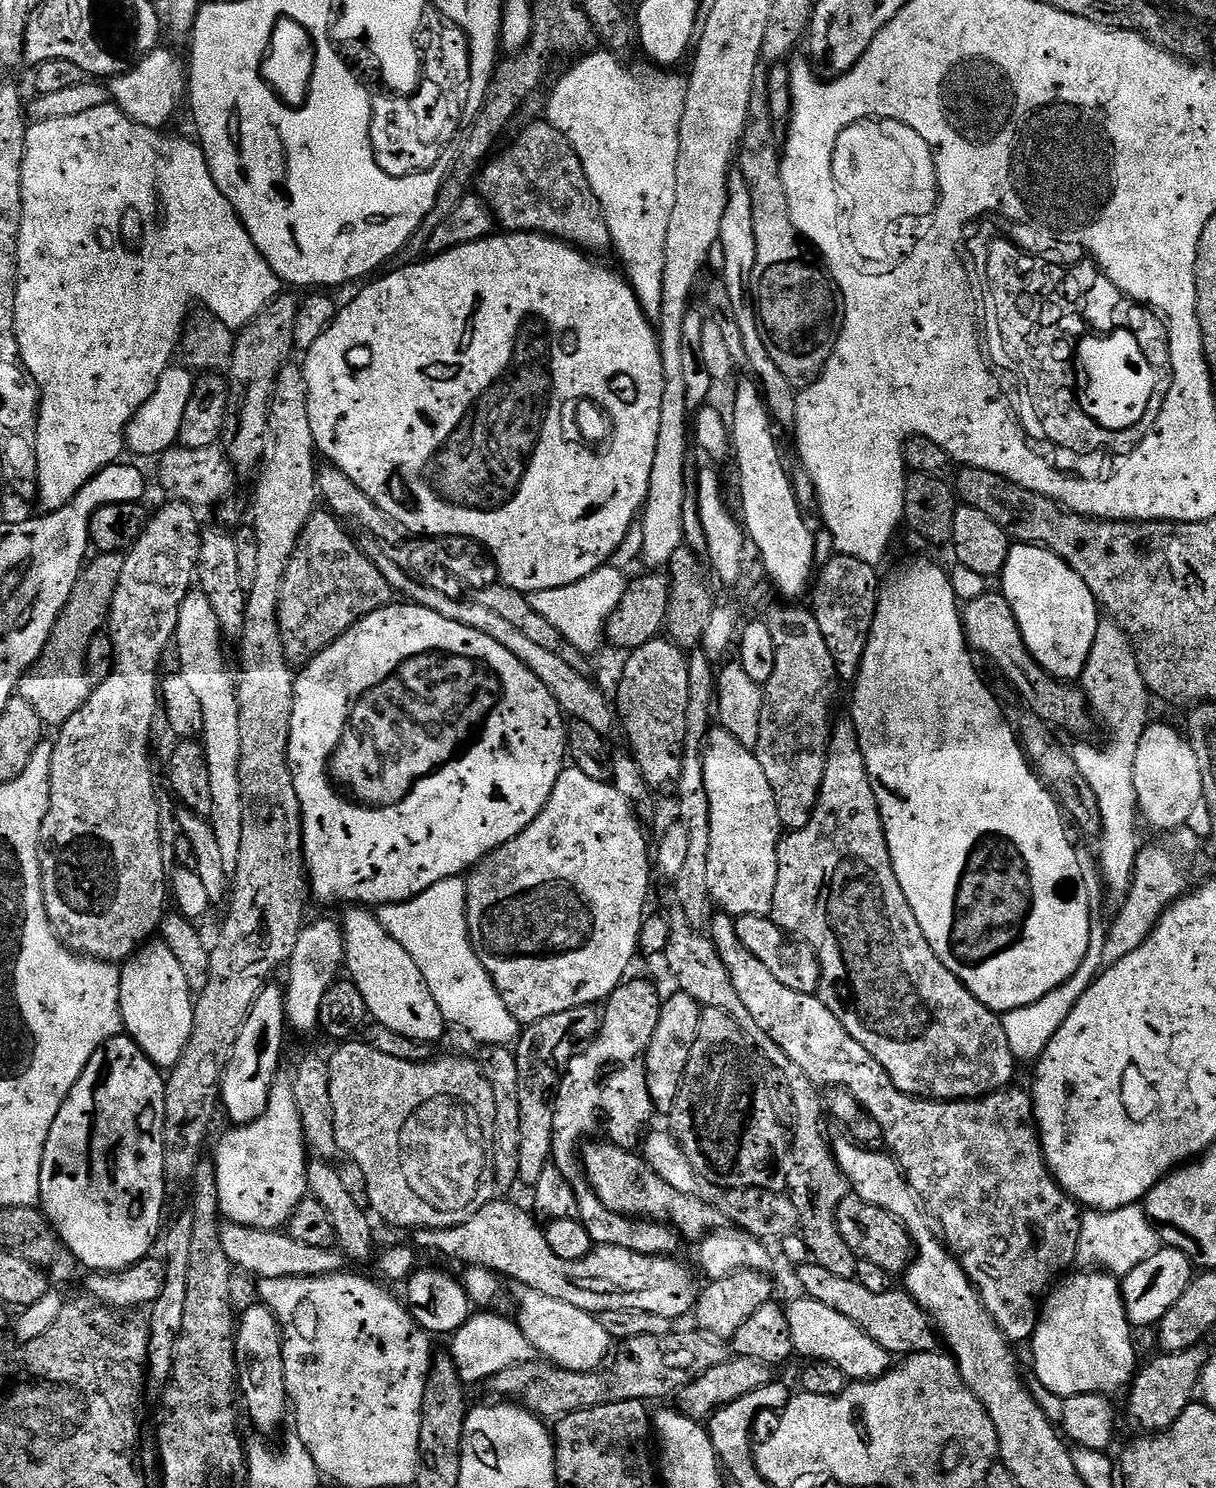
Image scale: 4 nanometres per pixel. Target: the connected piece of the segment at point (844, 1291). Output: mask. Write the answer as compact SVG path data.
M811 1262L799 1265L798 1272L801 1286L808 1291L805 1292L807 1299L822 1302L822 1306L830 1306L830 1310L838 1310L838 1314L850 1318L854 1326L870 1334L870 1338L874 1338L874 1342L878 1342L878 1346L882 1346L882 1350L893 1357L903 1358L913 1352L937 1351L938 1332L934 1321L920 1309L918 1302L907 1291L893 1290L886 1294L873 1294L856 1279L838 1278L838 1274L830 1274L830 1270L822 1270L822 1266Z

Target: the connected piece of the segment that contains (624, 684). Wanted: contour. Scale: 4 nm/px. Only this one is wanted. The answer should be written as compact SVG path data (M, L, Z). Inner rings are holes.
M668 638L646 642L646 646L631 649L626 674L614 695L614 707L618 713L622 732L628 735L631 753L645 776L649 787L657 793L668 792L677 787L684 774L684 744L688 740L686 730L686 706L690 698L690 670L685 649Z

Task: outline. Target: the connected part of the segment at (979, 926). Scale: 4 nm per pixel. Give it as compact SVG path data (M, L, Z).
M908 560L898 565L886 576L880 590L872 633L868 635L866 654L854 681L856 689L852 692L850 718L858 730L858 742L862 746L862 758L866 762L874 798L878 798L878 810L882 814L894 874L898 874L898 886L902 886L902 894L906 894L906 902L910 902L910 910L914 910L914 918L918 918L922 934L926 934L926 942L930 942L942 966L960 979L978 1002L994 1013L1003 1014L1030 1006L1030 1002L1038 1002L1038 998L1062 986L1078 970L1082 958L1086 958L1088 941L1094 934L1088 929L1092 924L1092 908L1080 902L1080 880L1084 870L1079 858L1072 856L1072 844L1064 833L1062 809L1025 756L1013 725L1004 717L995 694L980 677L971 655L973 653L964 634L962 608L959 603L956 605L956 588L951 578L932 560Z

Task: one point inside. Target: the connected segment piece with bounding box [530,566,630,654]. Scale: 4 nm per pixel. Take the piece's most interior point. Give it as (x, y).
(580, 612)

